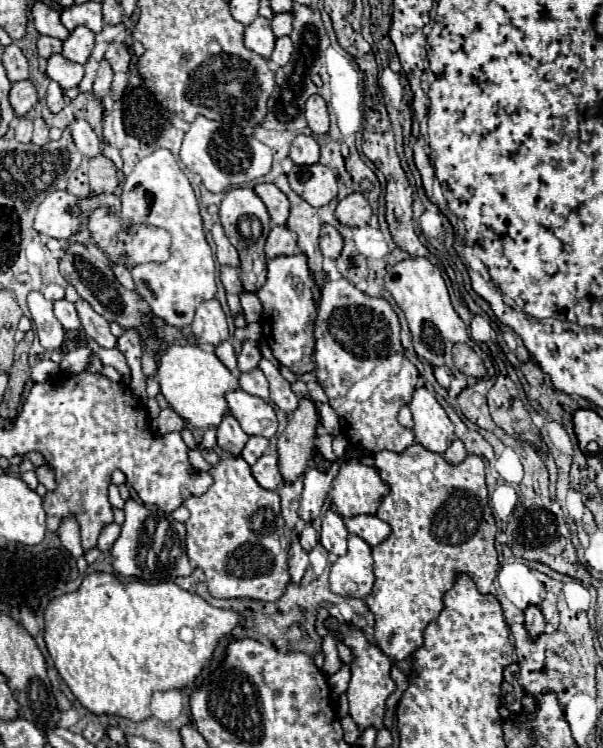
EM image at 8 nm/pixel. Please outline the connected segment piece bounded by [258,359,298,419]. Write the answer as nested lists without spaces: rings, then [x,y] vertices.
[[[262,359],[258,363],[258,367],[262,369],[262,373],[266,375],[268,383],[270,383],[270,401],[280,409],[284,411],[284,415],[290,419],[292,413],[298,409],[298,397],[292,393],[290,389],[290,383],[280,375],[278,367],[268,361],[268,359]]]

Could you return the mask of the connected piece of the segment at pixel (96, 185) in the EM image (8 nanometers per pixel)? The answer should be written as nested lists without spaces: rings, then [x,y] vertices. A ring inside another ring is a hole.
[[[102,153],[90,159],[90,165],[102,165],[100,169],[96,167],[96,171],[92,171],[90,175],[90,187],[92,193],[110,193],[118,187],[118,179],[116,179],[116,165],[104,157]]]

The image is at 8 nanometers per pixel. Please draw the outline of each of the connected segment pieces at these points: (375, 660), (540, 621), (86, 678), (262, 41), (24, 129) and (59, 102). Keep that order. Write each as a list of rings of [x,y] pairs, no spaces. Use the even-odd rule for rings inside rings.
[[[328,617],[324,621],[324,627],[332,633],[338,633],[342,637],[342,643],[352,651],[354,659],[350,663],[350,685],[348,685],[348,703],[350,703],[350,717],[354,719],[354,723],[358,725],[360,731],[364,731],[366,727],[374,727],[376,731],[384,729],[382,719],[384,719],[384,711],[386,711],[386,699],[390,697],[390,693],[396,689],[394,681],[390,679],[390,665],[392,661],[388,657],[384,657],[384,653],[380,653],[380,649],[374,643],[368,643],[362,629],[358,629],[352,623],[340,623],[336,617]]]
[[[530,605],[530,607],[524,611],[524,617],[526,617],[524,627],[526,627],[526,631],[528,631],[530,637],[538,637],[538,635],[544,633],[544,625],[546,625],[546,623],[544,623],[544,617],[542,617],[542,613],[540,613],[538,607]]]
[[[100,571],[86,575],[74,593],[54,597],[44,609],[44,621],[48,653],[76,699],[96,715],[120,715],[130,721],[144,721],[150,717],[152,693],[190,685],[208,665],[218,639],[230,635],[242,617],[234,611],[208,605],[200,595],[184,591],[172,581],[154,584],[140,579],[126,581]],[[182,631],[192,633],[192,637],[184,639]]]
[[[256,17],[244,31],[244,45],[252,49],[254,53],[260,53],[260,57],[268,59],[274,49],[274,33],[270,29],[270,21],[264,17]]]
[[[18,117],[18,125],[16,125],[16,139],[20,143],[30,143],[32,137],[32,121],[28,117]]]
[[[50,81],[50,87],[48,87],[48,95],[46,95],[46,105],[52,113],[60,113],[64,109],[64,95],[62,95],[62,87],[56,83],[56,81]]]

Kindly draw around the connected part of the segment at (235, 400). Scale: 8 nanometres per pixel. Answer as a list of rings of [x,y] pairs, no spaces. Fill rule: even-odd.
[[[242,389],[228,391],[224,395],[230,415],[240,423],[244,433],[248,435],[262,435],[266,439],[274,437],[278,421],[272,405],[268,405],[264,399],[250,395]]]

